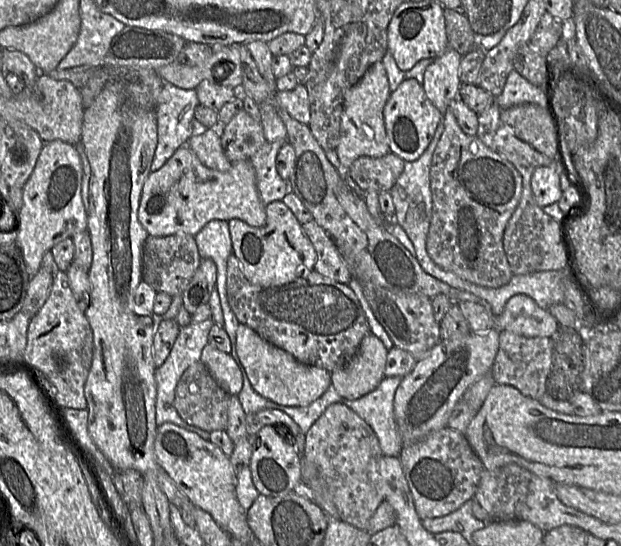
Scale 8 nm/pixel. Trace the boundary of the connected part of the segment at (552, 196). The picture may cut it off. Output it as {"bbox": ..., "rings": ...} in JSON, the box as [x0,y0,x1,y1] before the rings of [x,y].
{"bbox":[531,163,562,208],"rings":[[[556,163],[549,166],[537,167],[531,177],[531,189],[534,201],[543,208],[557,203],[562,196],[559,174],[560,168]]]}

